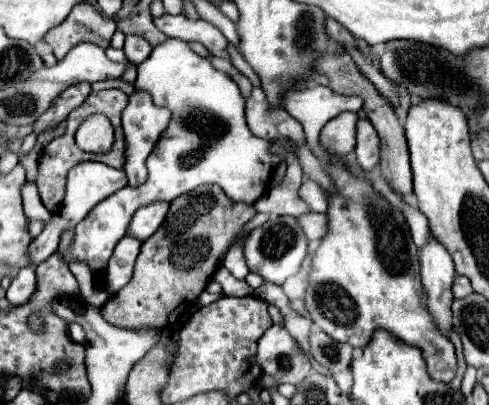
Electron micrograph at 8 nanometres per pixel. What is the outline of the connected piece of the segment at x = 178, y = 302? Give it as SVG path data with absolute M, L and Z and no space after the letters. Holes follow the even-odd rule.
M216 184L178 196L170 204L166 222L142 244L132 280L102 306L102 316L110 324L126 328L166 328L176 324L178 316L190 304L196 304L200 292L206 290L220 258L224 258L254 214L252 204L230 200ZM168 224L172 224L172 232Z

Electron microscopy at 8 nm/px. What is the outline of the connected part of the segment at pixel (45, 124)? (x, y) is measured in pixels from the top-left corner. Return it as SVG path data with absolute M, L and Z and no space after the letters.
M78 82L78 84L72 84L70 88L66 88L52 104L50 110L46 110L34 124L34 132L44 132L48 128L54 128L58 126L60 122L66 120L66 116L78 108L90 94L90 82Z

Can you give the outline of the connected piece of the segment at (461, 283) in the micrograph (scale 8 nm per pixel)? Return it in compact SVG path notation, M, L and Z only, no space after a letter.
M456 276L456 278L454 278L454 284L452 284L452 292L454 292L454 298L468 296L468 294L472 292L470 280L468 280L466 276Z

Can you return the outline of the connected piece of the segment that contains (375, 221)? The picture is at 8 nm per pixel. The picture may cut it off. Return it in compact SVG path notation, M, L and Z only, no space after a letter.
M334 158L330 176L338 186L338 196L330 196L330 236L322 238L308 274L306 308L310 318L334 340L354 348L364 348L372 334L382 328L398 340L418 346L428 374L448 384L456 376L454 344L434 324L426 306L426 292L418 276L418 248L412 242L406 218L366 180L346 172L340 158Z

